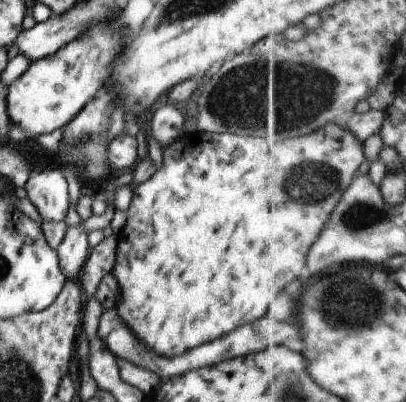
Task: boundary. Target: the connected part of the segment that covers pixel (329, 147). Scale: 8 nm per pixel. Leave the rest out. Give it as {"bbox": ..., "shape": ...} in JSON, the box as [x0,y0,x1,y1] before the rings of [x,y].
{"bbox":[112,121,366,356],"shape":[[[340,121],[318,129],[311,135],[283,141],[232,133],[212,134],[208,140],[202,140],[200,132],[178,137],[172,144],[163,148],[162,168],[156,170],[146,182],[133,190],[126,223],[118,234],[112,274],[120,284],[120,298],[118,298],[120,318],[132,328],[132,332],[148,348],[166,356],[182,354],[184,350],[190,350],[194,346],[220,338],[242,324],[250,324],[262,318],[266,312],[266,304],[270,304],[270,298],[276,298],[276,304],[278,304],[280,294],[288,290],[288,286],[292,286],[296,278],[300,278],[302,270],[308,270],[308,256],[310,256],[312,246],[318,242],[324,228],[331,222],[332,212],[336,210],[340,200],[343,200],[347,190],[354,184],[356,174],[360,172],[364,162],[366,162],[366,154],[364,154],[362,138],[344,127]]]}

